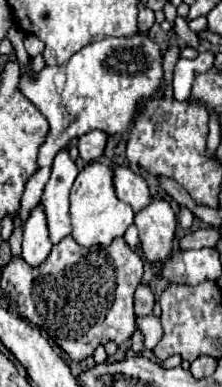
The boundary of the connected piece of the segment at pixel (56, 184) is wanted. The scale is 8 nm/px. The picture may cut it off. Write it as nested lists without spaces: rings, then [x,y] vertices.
[[[61,149],[51,167],[51,179],[45,185],[41,205],[49,223],[51,241],[61,241],[71,233],[71,217],[69,217],[69,189],[77,177],[79,169],[75,161],[69,157],[67,149]]]

